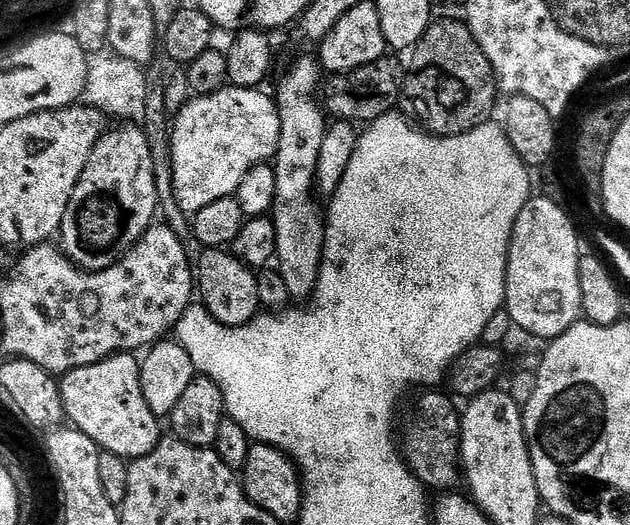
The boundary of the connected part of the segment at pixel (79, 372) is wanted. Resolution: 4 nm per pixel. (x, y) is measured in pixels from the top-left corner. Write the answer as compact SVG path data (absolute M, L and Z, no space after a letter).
M124 351L107 354L88 365L79 365L69 368L61 377L58 399L73 428L88 436L103 451L112 453L123 459L133 459L144 455L144 427L152 427L156 421L153 410L148 408L144 394L140 387L140 361Z

